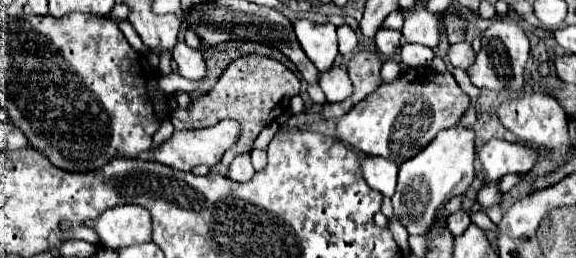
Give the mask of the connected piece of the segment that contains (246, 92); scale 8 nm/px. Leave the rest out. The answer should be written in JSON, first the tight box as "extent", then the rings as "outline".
{"extent":[170,55,300,168],"outline":[[[244,55],[240,59],[234,59],[234,63],[226,67],[226,71],[216,81],[214,89],[210,89],[206,95],[198,99],[192,99],[188,109],[172,111],[170,121],[174,129],[202,129],[202,127],[216,125],[222,119],[236,119],[242,127],[242,135],[238,137],[238,143],[234,143],[221,160],[228,168],[234,160],[234,155],[250,151],[258,133],[266,125],[276,121],[278,115],[288,111],[290,97],[298,95],[298,91],[300,91],[298,77],[288,67],[284,67],[280,61],[264,57],[264,55]]]}

